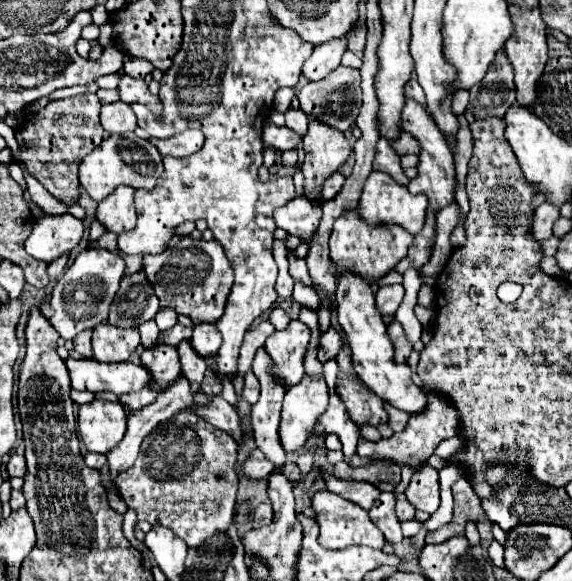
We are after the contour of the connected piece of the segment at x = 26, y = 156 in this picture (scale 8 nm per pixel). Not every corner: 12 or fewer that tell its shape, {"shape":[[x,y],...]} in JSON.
{"shape":[[100,99],[50,101],[16,127],[18,161],[72,207],[102,143]]}

